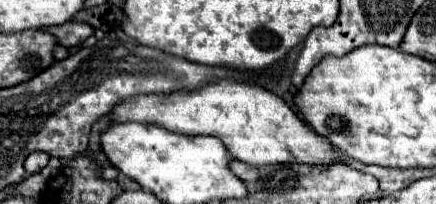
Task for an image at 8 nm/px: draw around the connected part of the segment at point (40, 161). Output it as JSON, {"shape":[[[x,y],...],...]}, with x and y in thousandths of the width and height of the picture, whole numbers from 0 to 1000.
{"shape":[[[78,740],[78,750],[64,760],[64,779],[60,779],[60,799],[55,799],[55,828],[64,838],[64,858],[92,848],[96,819],[106,819],[110,779],[115,779],[110,750],[101,750],[101,740]]]}

